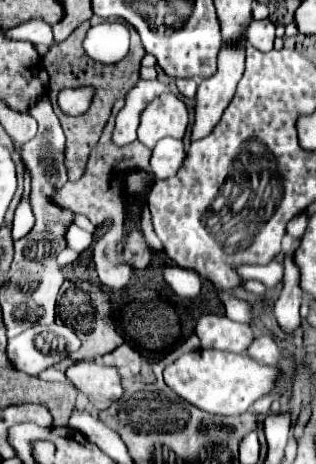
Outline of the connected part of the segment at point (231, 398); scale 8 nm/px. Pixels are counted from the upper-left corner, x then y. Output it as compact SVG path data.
M216 349L188 351L164 369L164 381L176 395L180 395L182 399L186 399L188 403L196 405L206 413L216 413L216 415L246 413L256 399L272 391L274 381L280 375L282 375L280 369L258 363L248 355L232 355Z

